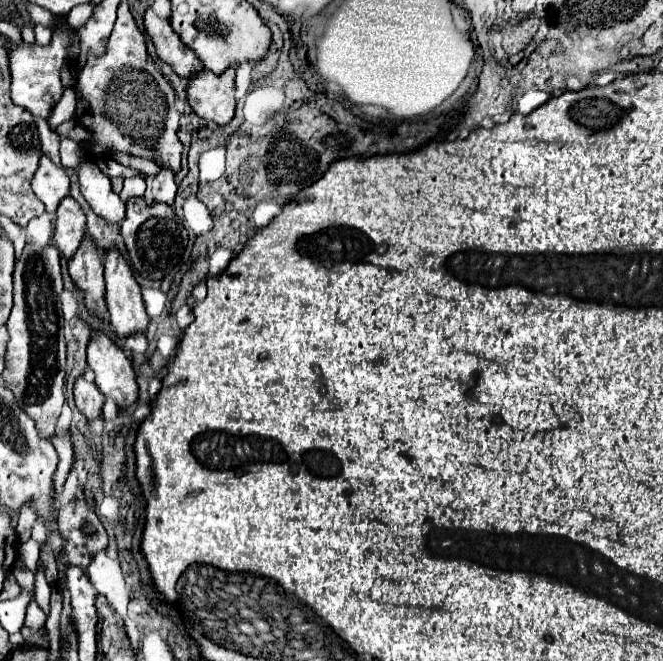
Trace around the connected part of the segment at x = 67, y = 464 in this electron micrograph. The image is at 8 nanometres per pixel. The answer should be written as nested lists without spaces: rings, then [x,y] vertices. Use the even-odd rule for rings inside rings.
[[[65,433],[61,439],[55,437],[53,443],[55,443],[55,449],[59,453],[59,465],[57,465],[57,473],[55,473],[55,505],[57,505],[63,483],[71,471],[71,465],[73,465],[73,447],[69,441],[69,433]]]

